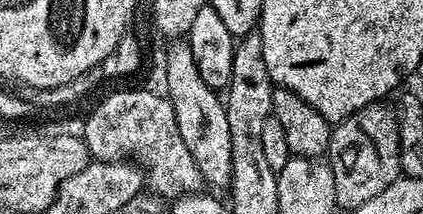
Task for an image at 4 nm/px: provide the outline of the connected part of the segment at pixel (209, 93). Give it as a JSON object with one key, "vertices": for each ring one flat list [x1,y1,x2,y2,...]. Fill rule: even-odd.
{"vertices":[[172,41,164,55,164,83,168,86,166,97,172,103,174,117,178,121,178,133,198,165,201,180,212,187,227,188,232,182,232,158,230,157,230,124,226,121,225,100,202,77,198,77,198,65,194,65,194,53,187,42]]}

